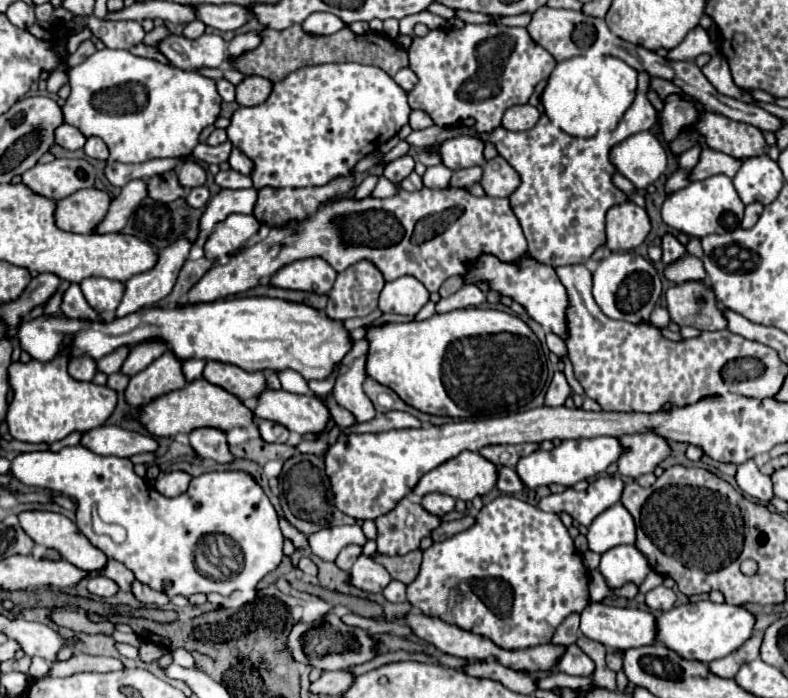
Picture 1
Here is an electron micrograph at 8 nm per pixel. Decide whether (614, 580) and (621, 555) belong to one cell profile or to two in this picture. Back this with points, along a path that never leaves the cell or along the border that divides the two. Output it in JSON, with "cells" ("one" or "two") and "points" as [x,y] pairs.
{"cells":"one","points":[[622,567]]}

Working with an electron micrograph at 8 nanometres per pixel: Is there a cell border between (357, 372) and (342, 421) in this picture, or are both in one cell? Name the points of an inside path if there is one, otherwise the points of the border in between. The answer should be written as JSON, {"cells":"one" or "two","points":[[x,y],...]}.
{"cells":"two","points":[[330,397],[339,403],[341,407],[344,407],[353,414],[355,424]]}

